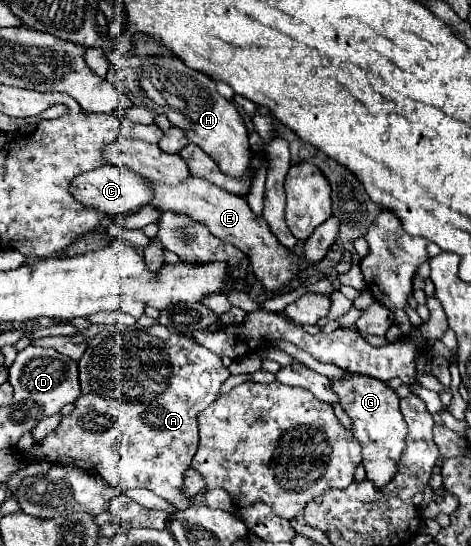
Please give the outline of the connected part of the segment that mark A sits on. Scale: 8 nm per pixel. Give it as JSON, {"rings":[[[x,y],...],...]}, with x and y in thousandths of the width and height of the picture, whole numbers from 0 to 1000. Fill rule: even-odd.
{"rings":[[[225,595],[221,606],[212,606],[187,632],[183,647],[174,650],[174,658],[166,661],[166,672],[170,672],[170,705],[174,705],[174,723],[170,731],[161,731],[157,738],[157,753],[140,764],[132,764],[127,778],[102,793],[93,804],[76,808],[59,826],[42,826],[42,837],[55,841],[55,830],[68,844],[102,844],[102,848],[132,848],[132,852],[161,852],[161,855],[174,855],[183,863],[195,863],[195,866],[208,866],[229,888],[238,892],[251,892],[251,896],[280,896],[280,892],[310,892],[318,899],[327,899],[331,907],[340,907],[344,914],[361,918],[374,932],[386,932],[386,929],[399,929],[399,914],[391,907],[378,903],[378,892],[386,888],[386,874],[391,874],[391,863],[403,855],[408,848],[408,837],[416,833],[416,822],[420,822],[420,775],[416,775],[416,760],[437,749],[450,734],[463,731],[467,723],[467,709],[471,701],[488,690],[488,679],[471,668],[467,654],[454,650],[450,643],[442,643],[437,636],[429,636],[425,628],[416,628],[408,617],[395,617],[395,614],[378,614],[378,610],[361,610],[352,599],[344,595],[323,595],[323,599],[297,599],[297,595]]]}

